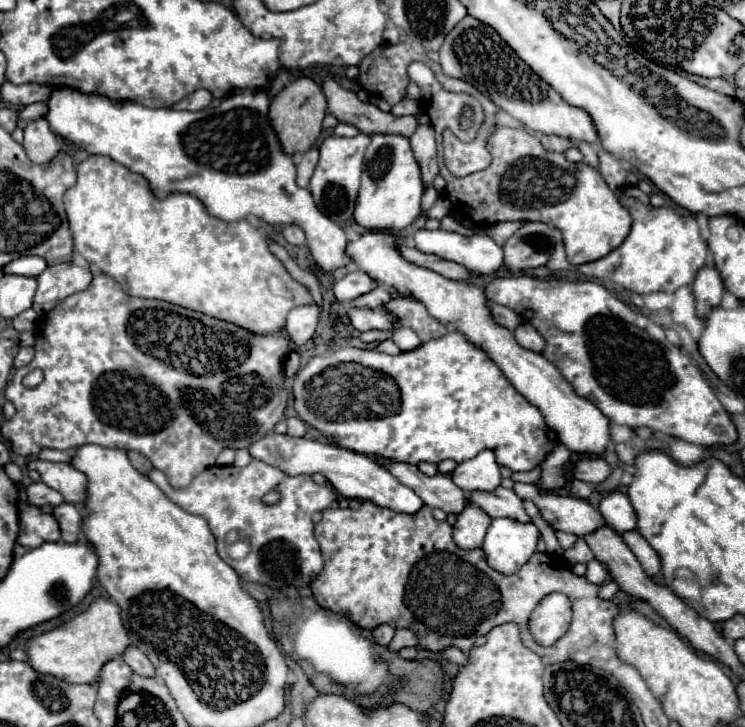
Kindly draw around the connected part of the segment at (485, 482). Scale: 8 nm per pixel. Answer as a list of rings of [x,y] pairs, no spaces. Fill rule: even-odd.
[[[483,450],[475,458],[461,462],[451,474],[451,478],[465,492],[491,492],[501,484],[501,472],[491,450]]]

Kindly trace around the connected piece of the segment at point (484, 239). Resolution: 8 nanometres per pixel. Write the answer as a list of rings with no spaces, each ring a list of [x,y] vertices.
[[[417,230],[415,246],[425,254],[457,262],[473,274],[495,274],[503,266],[503,248],[487,234],[463,236],[447,230]]]

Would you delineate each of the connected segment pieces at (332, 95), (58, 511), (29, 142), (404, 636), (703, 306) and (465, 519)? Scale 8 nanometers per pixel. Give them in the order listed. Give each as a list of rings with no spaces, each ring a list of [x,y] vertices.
[[[325,76],[321,80],[323,94],[327,98],[329,112],[339,120],[357,126],[363,134],[401,134],[411,136],[419,126],[415,116],[393,116],[381,112],[369,102],[361,102],[355,92],[341,88],[335,76]]]
[[[63,502],[59,506],[55,506],[53,510],[55,520],[59,522],[59,530],[61,530],[61,538],[65,542],[77,542],[77,534],[83,522],[83,514],[75,504]]]
[[[43,116],[37,120],[31,120],[23,132],[25,132],[23,148],[29,160],[35,164],[49,162],[61,150],[57,136],[53,134],[53,130],[49,128],[49,122]]]
[[[397,628],[395,636],[389,644],[389,650],[399,652],[401,648],[407,648],[407,646],[417,646],[417,636],[409,628]]]
[[[705,266],[699,270],[693,282],[693,294],[697,300],[697,316],[705,316],[711,308],[719,306],[723,296],[723,280],[713,266]]]
[[[467,504],[459,514],[453,526],[453,540],[459,548],[473,550],[483,546],[485,532],[491,524],[491,518],[485,510],[477,508],[475,504]]]

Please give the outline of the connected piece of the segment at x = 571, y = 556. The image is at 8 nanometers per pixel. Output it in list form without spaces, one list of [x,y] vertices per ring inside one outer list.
[[[577,540],[575,542],[575,546],[573,548],[569,548],[569,550],[565,550],[565,560],[573,566],[573,564],[577,564],[577,562],[583,562],[583,564],[587,564],[587,562],[591,562],[593,560],[593,552],[591,552],[591,548],[585,544],[585,540]]]

